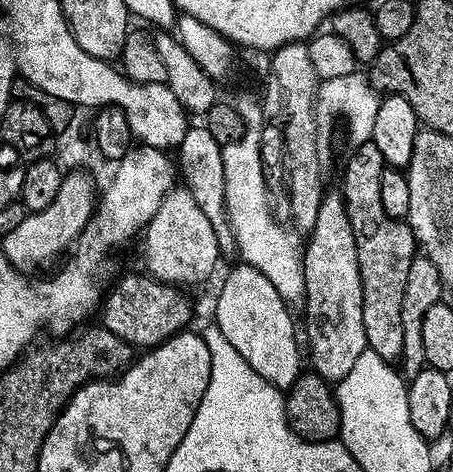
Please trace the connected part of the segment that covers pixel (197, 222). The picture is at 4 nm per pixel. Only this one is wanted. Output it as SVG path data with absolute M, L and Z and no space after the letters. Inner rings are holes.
M186 188L172 189L161 204L160 211L145 230L147 236L147 266L150 277L176 288L188 288L211 278L219 266L221 251L217 232L209 224L209 216L201 212L201 204L193 200Z

